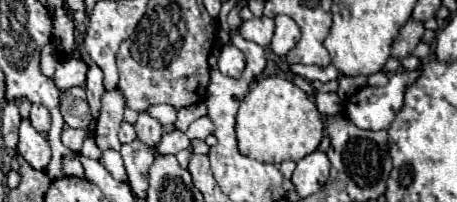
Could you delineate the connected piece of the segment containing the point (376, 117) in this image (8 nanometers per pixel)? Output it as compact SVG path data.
M420 69L398 71L386 87L362 87L346 101L346 117L360 129L388 129L404 105L404 91L422 75Z

